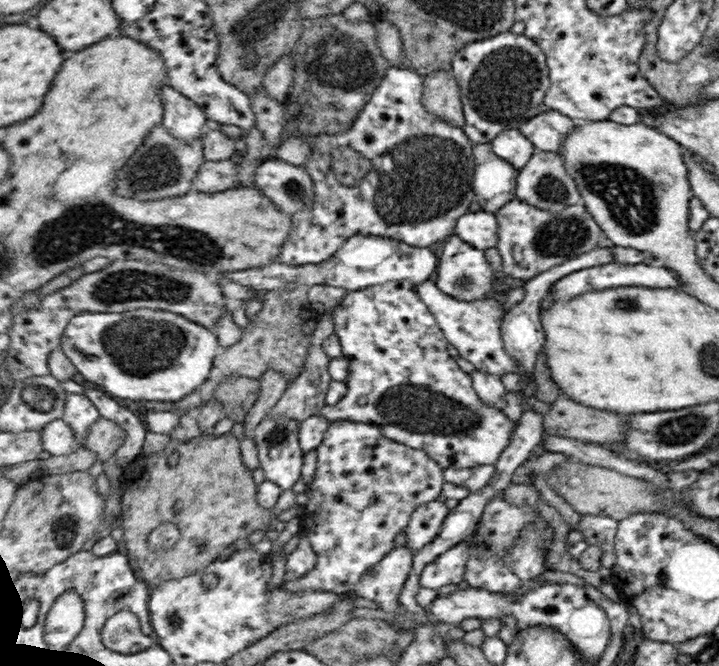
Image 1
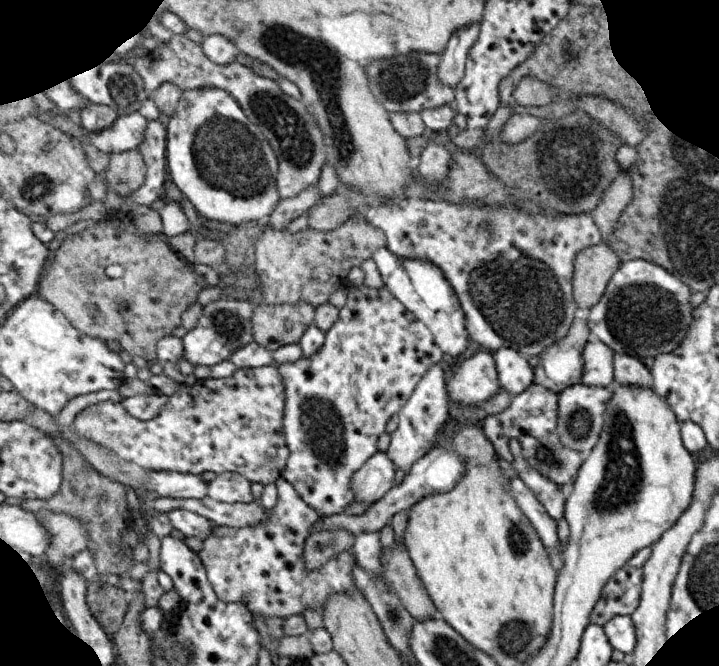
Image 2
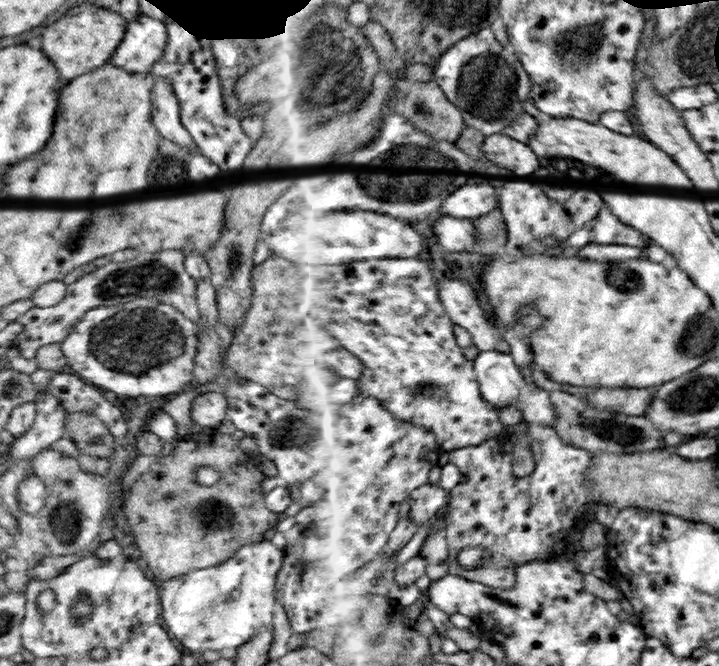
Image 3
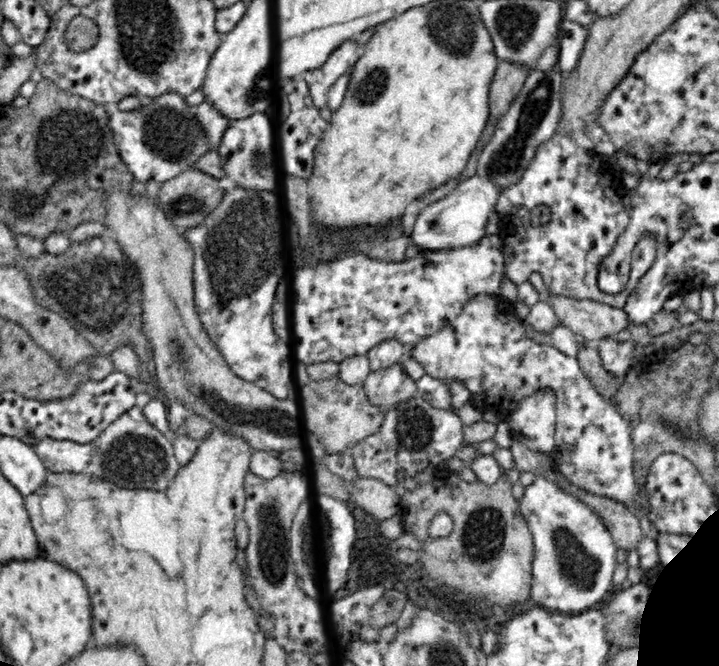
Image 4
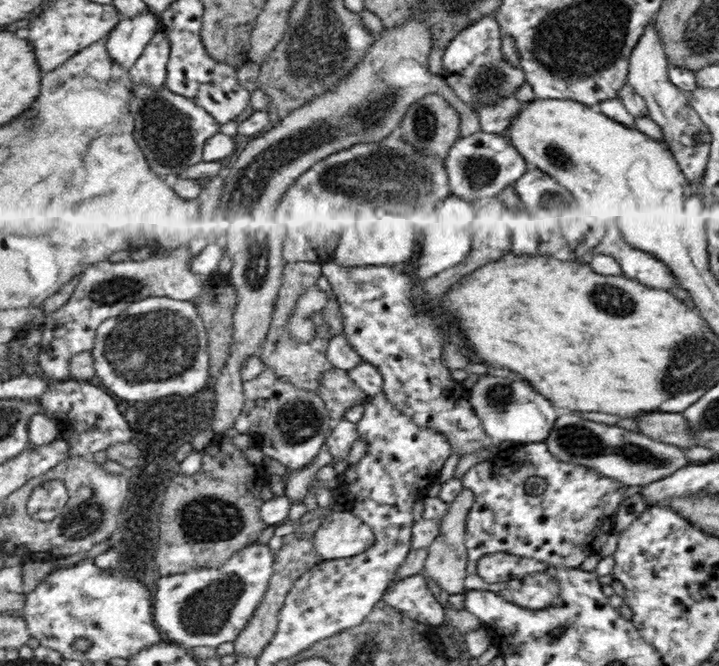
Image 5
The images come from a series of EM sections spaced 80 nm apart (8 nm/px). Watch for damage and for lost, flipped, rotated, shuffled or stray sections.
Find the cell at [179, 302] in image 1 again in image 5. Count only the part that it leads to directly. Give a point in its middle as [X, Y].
[107, 290]

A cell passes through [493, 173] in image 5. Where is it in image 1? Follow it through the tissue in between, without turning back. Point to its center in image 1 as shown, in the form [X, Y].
[511, 147]

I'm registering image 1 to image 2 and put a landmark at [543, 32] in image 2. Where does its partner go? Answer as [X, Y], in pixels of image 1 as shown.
[202, 9]

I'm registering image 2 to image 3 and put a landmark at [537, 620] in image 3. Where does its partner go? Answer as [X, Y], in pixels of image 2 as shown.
[208, 643]

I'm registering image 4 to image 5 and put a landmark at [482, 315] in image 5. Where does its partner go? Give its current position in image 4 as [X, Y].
[353, 221]

